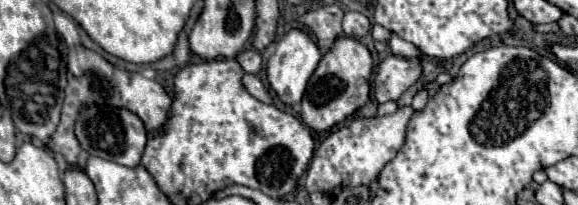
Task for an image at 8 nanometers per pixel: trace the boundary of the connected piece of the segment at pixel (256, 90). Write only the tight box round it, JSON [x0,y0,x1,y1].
[243,74,273,104]

